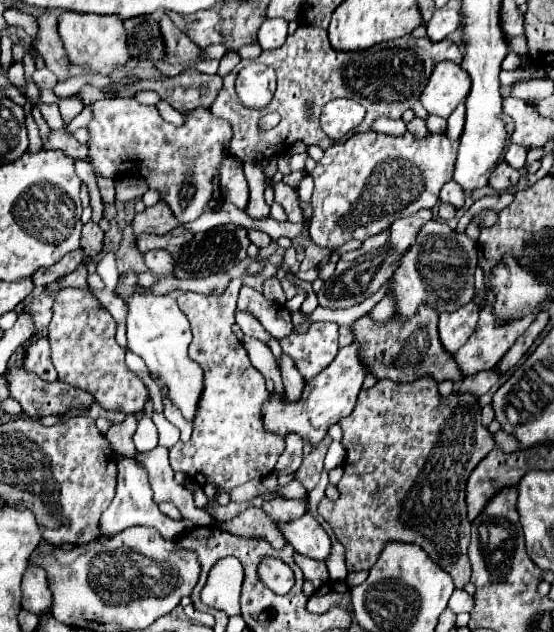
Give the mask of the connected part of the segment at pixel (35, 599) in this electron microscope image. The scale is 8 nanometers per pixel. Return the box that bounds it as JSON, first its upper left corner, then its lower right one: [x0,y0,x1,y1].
[22,565,52,615]

